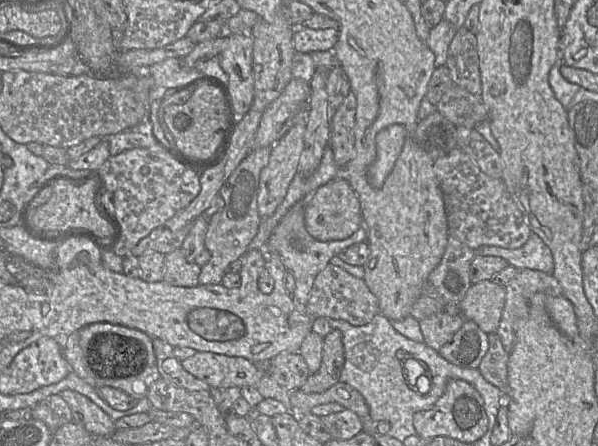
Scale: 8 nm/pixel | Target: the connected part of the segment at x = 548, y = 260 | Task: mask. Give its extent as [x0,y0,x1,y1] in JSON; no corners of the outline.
[475,232,554,275]

